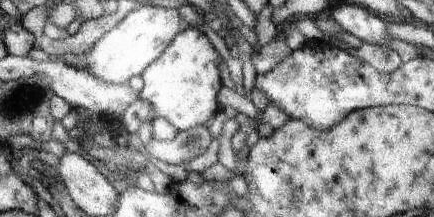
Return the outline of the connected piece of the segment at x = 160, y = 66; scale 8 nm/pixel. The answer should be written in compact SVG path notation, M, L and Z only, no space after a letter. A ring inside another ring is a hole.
M187 27L175 36L171 45L140 75L143 88L140 99L147 100L157 117L165 118L176 131L207 125L218 112L217 94L222 82L220 54L198 27Z

